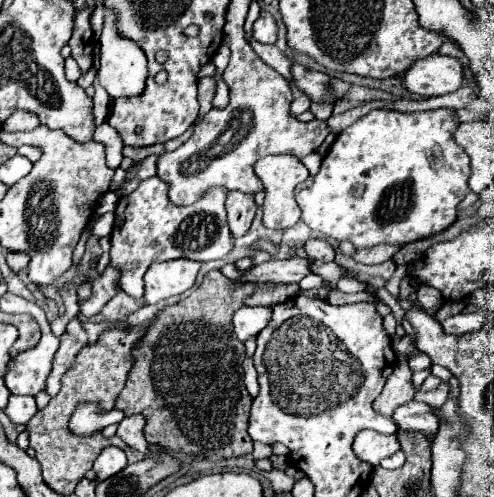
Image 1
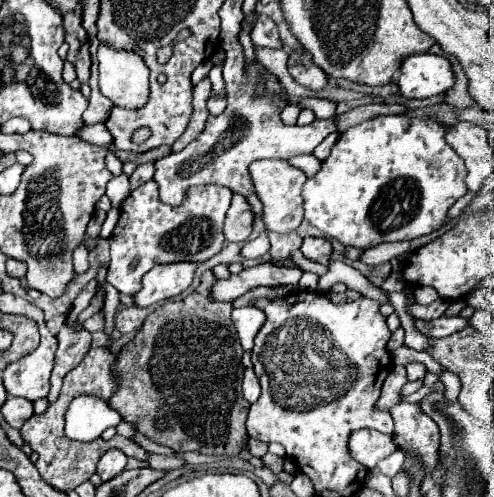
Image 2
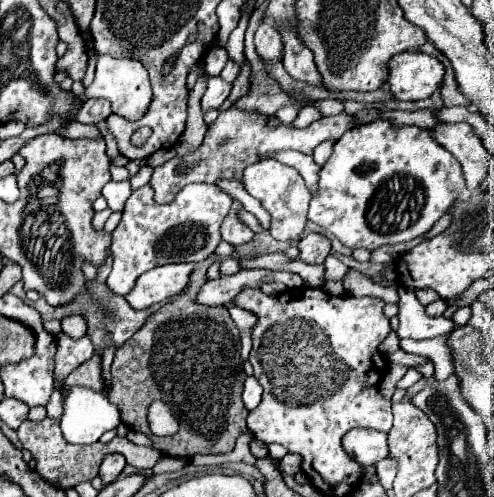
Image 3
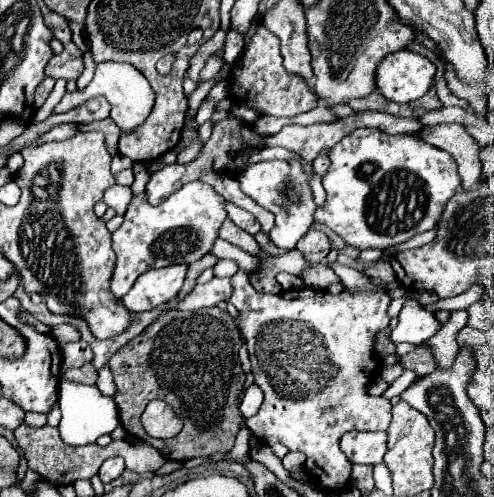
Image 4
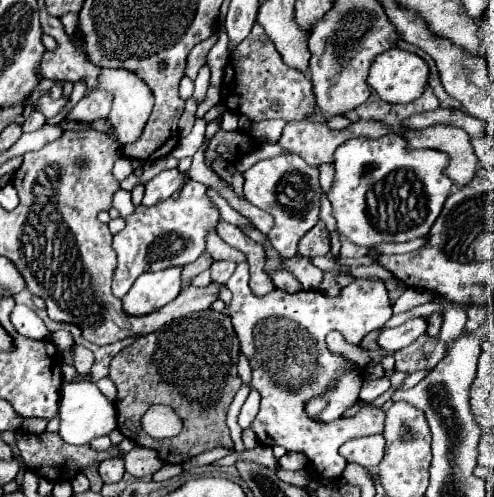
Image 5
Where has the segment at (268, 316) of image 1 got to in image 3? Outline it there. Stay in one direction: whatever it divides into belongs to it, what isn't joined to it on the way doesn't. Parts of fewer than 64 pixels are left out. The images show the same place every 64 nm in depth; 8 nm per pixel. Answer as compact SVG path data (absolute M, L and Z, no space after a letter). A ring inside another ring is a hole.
M232 306L230 308L230 316L234 320L234 324L238 326L240 330L240 338L242 338L242 358L246 360L250 350L252 350L252 330L258 322L258 316L250 310L244 310L244 308L238 308L238 306Z

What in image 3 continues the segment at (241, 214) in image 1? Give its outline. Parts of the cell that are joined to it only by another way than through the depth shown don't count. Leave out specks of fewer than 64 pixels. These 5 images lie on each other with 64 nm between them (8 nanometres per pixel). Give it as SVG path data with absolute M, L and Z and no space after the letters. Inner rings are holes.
M234 200L232 210L228 212L228 216L222 222L222 240L226 240L228 244L242 244L242 242L250 242L254 232L240 220L238 210L242 208L242 204L238 200Z

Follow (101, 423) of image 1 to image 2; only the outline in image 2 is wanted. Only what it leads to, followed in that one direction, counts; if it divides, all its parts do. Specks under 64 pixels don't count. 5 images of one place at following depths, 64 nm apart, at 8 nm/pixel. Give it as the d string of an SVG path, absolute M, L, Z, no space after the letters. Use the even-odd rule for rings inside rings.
M78 396L66 412L66 436L88 442L98 438L106 428L118 426L122 416L96 396Z

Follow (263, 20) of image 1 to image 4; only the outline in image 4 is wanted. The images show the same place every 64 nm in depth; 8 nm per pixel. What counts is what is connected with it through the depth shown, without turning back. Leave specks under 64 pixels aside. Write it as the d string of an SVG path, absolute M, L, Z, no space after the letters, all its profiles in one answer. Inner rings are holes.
M262 24L256 28L256 34L252 36L250 46L244 50L240 64L236 64L230 72L230 96L234 100L244 100L250 106L258 108L262 114L272 114L272 116L286 116L292 118L300 112L306 112L318 104L318 98L314 92L310 92L306 80L300 76L288 74L282 66L282 56L280 56L280 40L268 32Z

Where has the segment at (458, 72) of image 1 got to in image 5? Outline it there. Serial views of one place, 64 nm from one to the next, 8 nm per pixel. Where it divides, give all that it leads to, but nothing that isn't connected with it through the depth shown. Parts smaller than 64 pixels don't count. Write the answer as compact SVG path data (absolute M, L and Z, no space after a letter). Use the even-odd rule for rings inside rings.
M392 48L376 56L368 84L370 88L390 104L408 104L422 96L428 86L430 66L416 54Z

